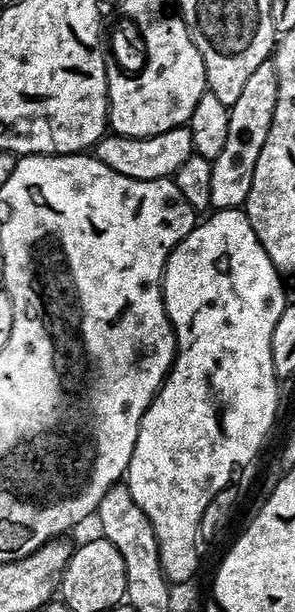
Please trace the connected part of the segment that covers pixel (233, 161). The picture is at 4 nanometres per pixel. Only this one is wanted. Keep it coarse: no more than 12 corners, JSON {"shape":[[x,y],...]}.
{"shape":[[267,61],[229,108],[209,207],[244,208],[275,113]]}

